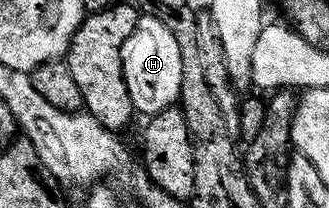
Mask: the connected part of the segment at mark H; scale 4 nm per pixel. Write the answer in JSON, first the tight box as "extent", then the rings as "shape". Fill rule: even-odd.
{"extent":[121,16,183,115],"shape":[[[138,16],[131,35],[127,35],[121,45],[121,62],[129,98],[138,114],[152,115],[178,104],[183,83],[183,59],[179,55],[175,35],[171,35],[159,19]]]}

